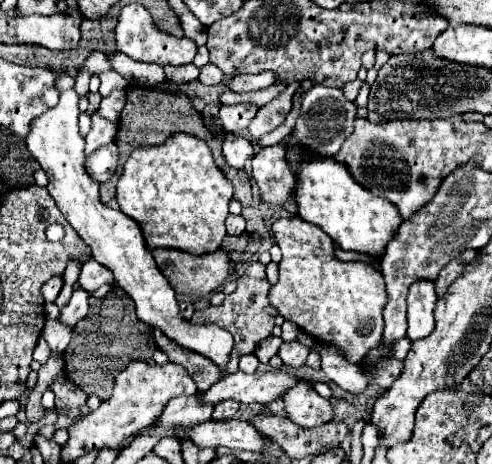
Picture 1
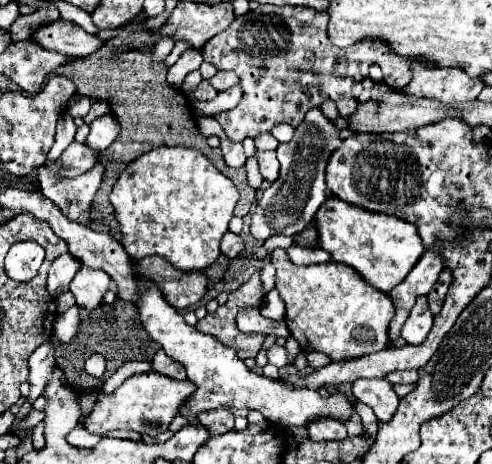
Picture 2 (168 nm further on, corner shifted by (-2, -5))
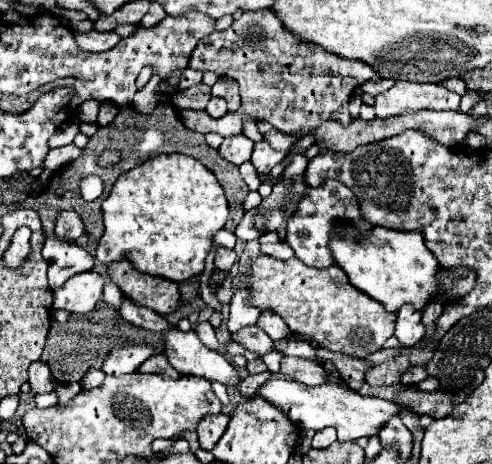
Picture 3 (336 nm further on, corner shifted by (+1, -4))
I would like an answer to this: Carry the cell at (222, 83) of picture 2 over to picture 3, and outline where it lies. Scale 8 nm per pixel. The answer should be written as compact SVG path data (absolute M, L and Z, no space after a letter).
M220 78L212 86L212 96L220 96L228 102L228 112L236 112L240 106L240 94L238 94L238 82L232 78Z

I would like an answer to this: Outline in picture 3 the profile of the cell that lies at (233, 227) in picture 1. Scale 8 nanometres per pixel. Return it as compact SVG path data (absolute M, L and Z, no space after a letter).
M220 246L216 250L216 258L214 258L214 264L218 270L230 270L232 264L236 262L236 252L232 248L224 248Z

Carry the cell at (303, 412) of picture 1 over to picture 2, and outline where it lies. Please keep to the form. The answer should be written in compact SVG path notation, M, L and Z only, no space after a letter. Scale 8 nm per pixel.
M333 419L315 421L315 423L307 425L307 431L313 441L341 441L347 437L345 425L341 425L339 421L333 421Z

